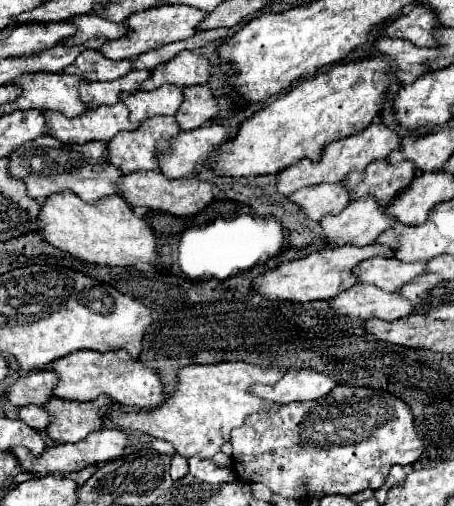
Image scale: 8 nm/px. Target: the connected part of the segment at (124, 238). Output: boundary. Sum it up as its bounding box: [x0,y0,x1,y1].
[40,192,160,268]

